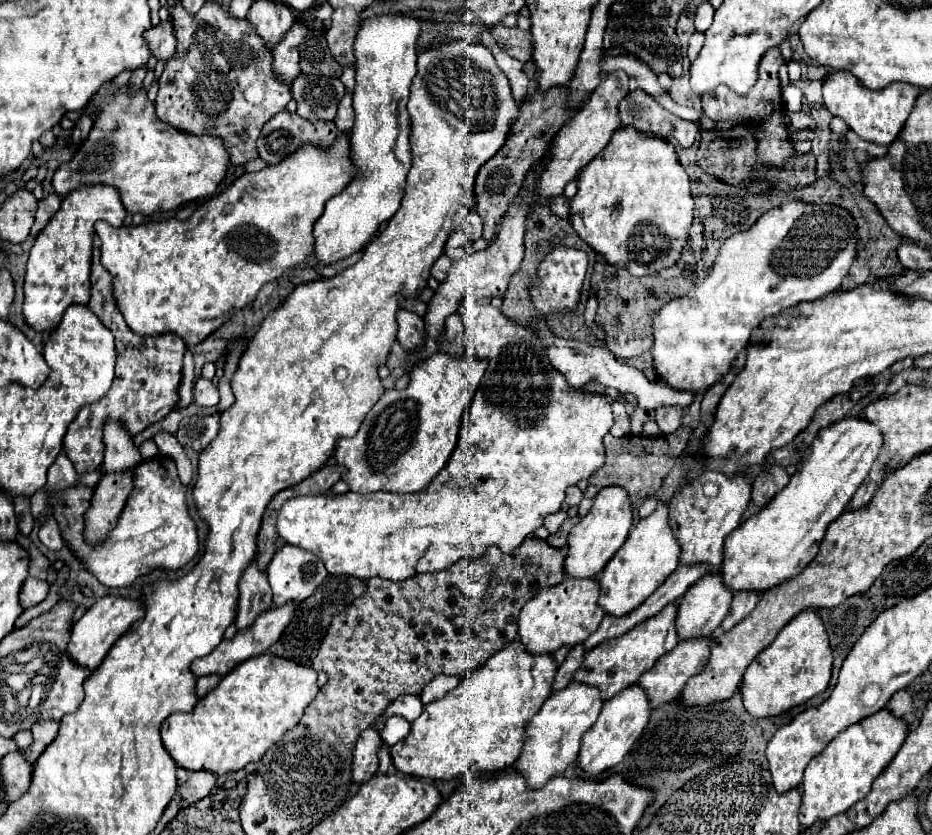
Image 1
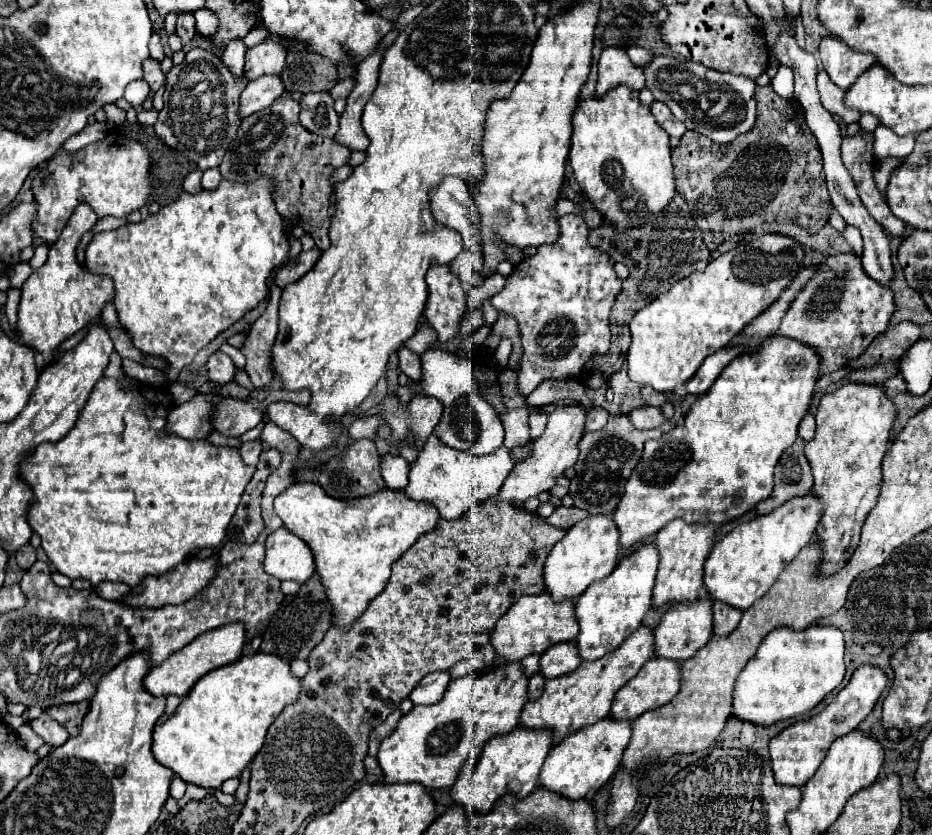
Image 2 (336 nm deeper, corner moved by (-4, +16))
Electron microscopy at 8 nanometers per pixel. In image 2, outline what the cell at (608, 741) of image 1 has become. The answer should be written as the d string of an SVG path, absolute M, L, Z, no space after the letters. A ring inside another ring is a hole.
M610 716L598 720L596 724L572 736L566 736L564 742L560 742L548 752L548 758L538 776L538 784L542 788L550 788L550 792L556 792L568 800L582 800L588 794L598 792L618 770L624 748L630 742L630 736L632 736L630 722L614 720Z

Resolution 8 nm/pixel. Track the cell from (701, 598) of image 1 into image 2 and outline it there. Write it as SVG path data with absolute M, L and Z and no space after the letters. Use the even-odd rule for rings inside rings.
M694 600L688 604L674 604L654 630L654 652L658 658L684 662L692 658L712 636L712 602Z

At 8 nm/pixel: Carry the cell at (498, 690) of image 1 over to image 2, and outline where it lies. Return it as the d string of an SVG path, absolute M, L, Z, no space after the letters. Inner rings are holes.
M518 662L504 664L478 678L454 678L438 704L414 706L380 744L376 758L384 772L384 784L416 782L426 790L452 788L468 758L478 758L490 738L504 736L518 726L520 708L528 702L526 692L528 680Z

